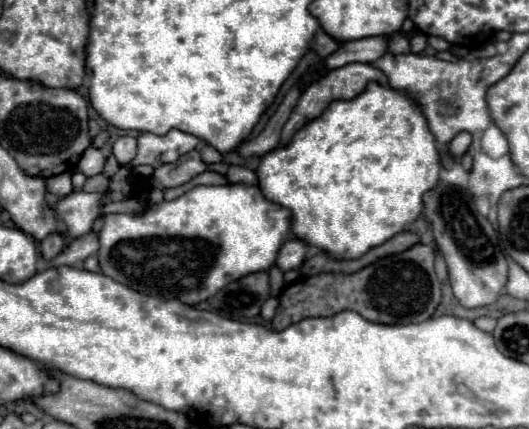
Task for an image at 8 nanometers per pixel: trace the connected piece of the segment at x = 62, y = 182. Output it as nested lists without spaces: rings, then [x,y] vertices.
[[[62,173],[56,177],[46,179],[46,187],[50,193],[58,195],[58,197],[68,197],[72,193],[72,181],[70,181],[70,173]]]

